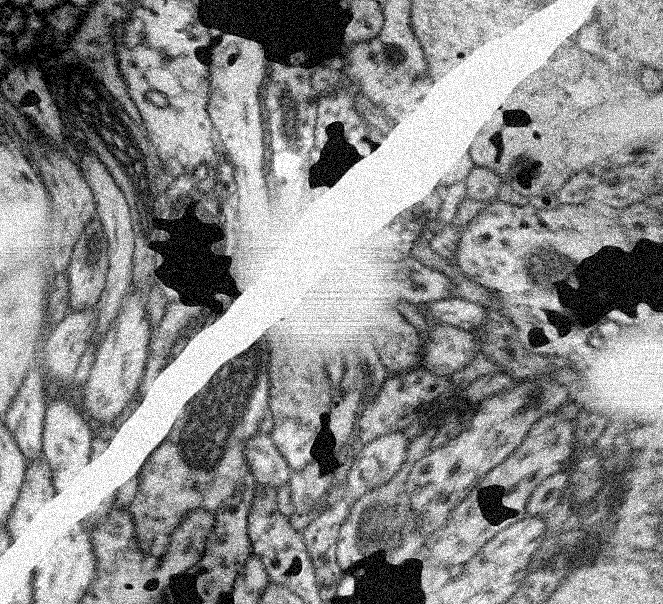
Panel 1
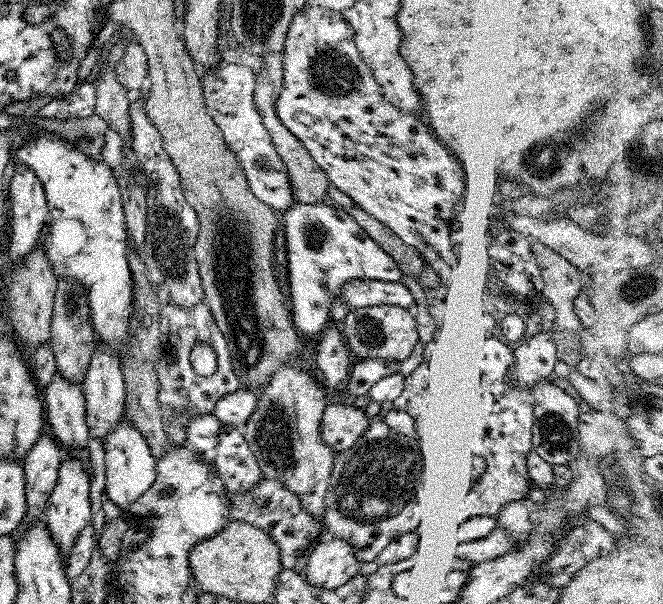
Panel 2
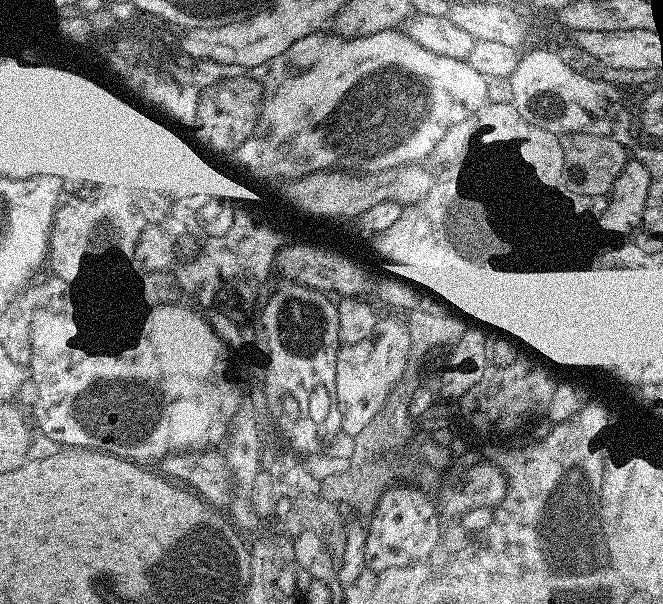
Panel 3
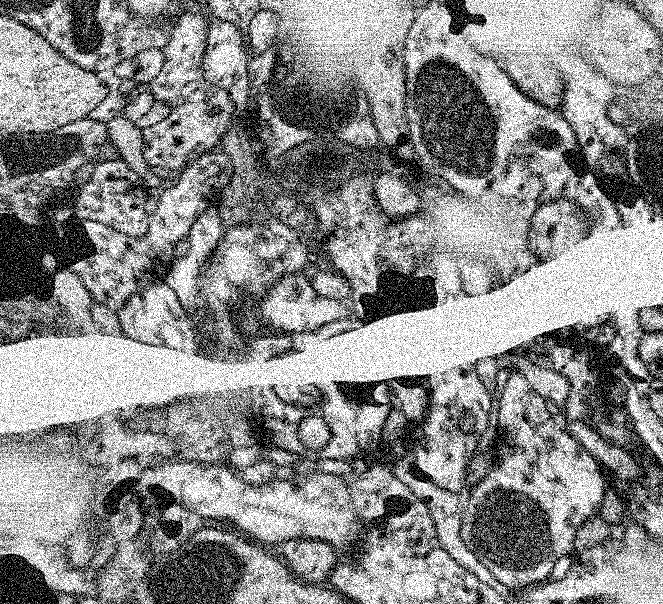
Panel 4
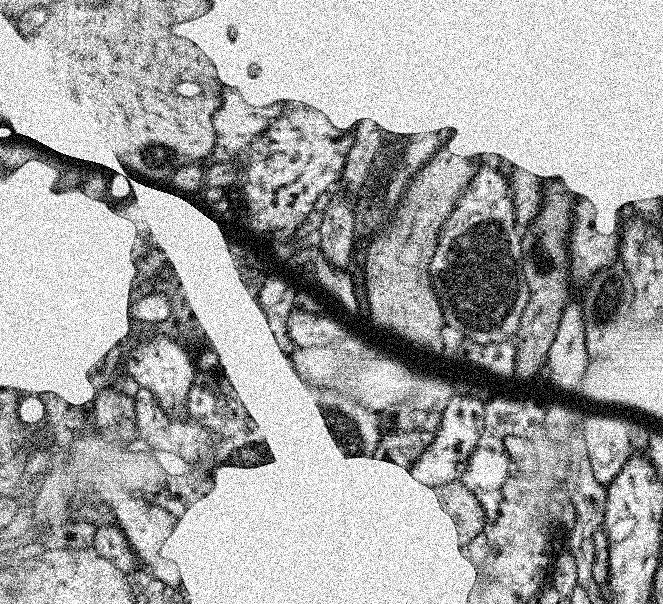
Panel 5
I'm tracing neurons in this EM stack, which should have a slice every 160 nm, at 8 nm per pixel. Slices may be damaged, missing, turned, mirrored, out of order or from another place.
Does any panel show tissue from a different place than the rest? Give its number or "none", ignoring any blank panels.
none

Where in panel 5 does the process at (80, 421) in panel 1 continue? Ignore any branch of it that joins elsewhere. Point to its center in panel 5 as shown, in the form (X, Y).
(607, 431)

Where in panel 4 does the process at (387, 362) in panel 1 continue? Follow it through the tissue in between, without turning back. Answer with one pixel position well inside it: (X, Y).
(296, 304)

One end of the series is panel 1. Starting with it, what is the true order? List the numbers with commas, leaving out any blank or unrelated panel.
1, 5, 2, 3, 4

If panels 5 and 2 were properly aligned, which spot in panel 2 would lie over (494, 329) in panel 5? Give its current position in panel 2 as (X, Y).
(166, 302)

